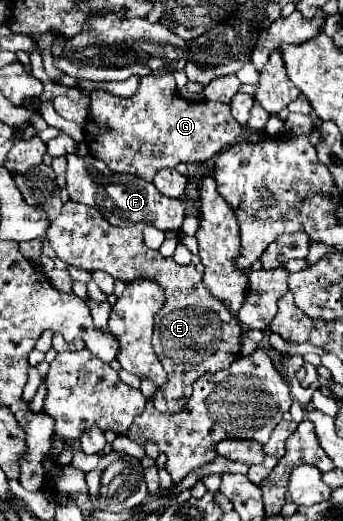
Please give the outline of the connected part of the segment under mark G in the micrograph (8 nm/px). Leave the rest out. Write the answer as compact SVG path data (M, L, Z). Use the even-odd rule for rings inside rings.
M171 73L156 77L148 75L139 81L139 91L133 97L117 97L103 87L91 89L91 109L85 125L85 143L93 157L101 159L113 173L129 173L145 181L153 181L155 173L161 169L173 169L177 163L207 161L217 155L225 145L233 145L243 137L243 127L233 119L229 105L225 103L193 103L177 95L177 86Z

